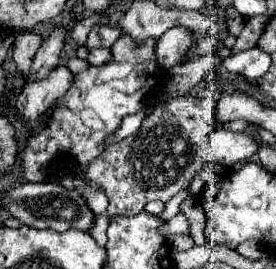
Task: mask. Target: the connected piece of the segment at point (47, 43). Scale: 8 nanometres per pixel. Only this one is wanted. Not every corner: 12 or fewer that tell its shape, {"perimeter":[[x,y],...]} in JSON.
{"perimeter":[[58,28],[34,56],[26,84],[58,66],[66,30]]}

